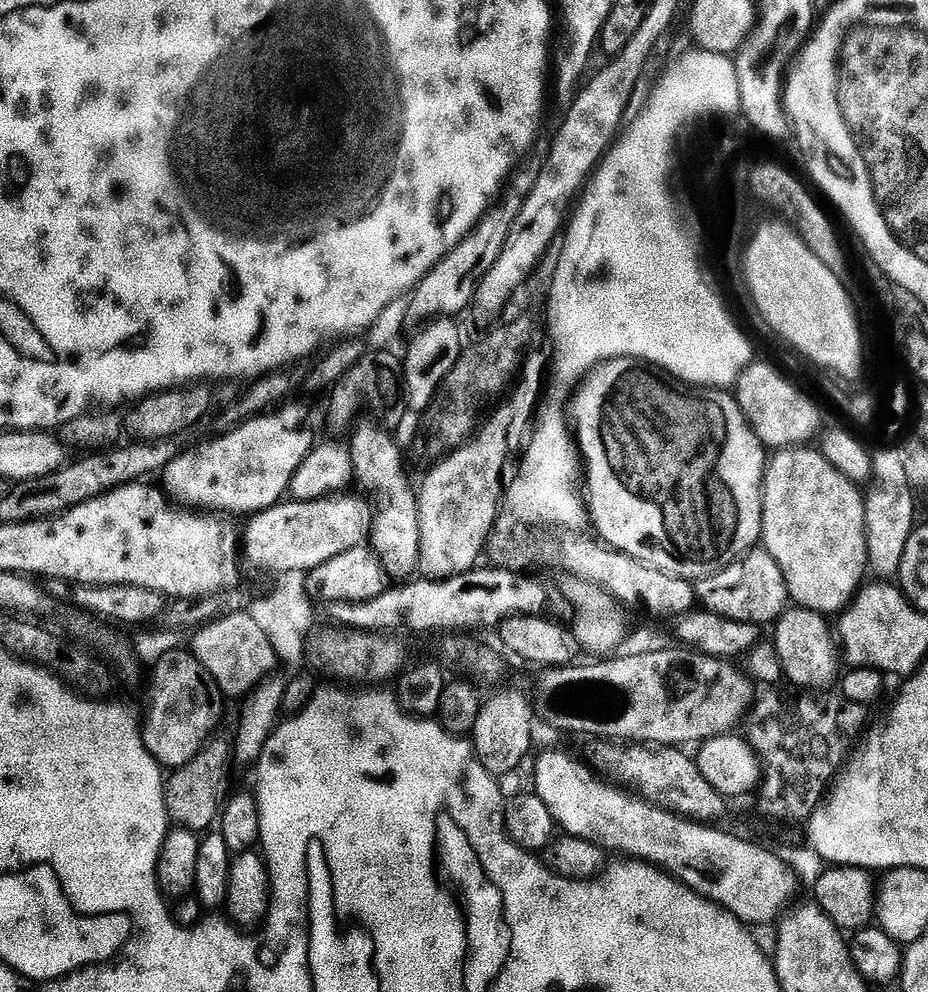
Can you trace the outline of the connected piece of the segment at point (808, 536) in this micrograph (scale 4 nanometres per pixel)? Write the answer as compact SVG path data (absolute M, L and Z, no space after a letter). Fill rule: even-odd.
M815 447L782 448L773 456L776 457L767 461L761 488L762 548L782 570L793 605L821 614L840 612L844 607L845 611L861 591L868 568L868 538L864 523L865 497L859 492L861 489L846 474L840 473Z

